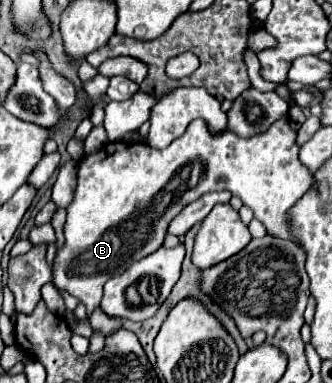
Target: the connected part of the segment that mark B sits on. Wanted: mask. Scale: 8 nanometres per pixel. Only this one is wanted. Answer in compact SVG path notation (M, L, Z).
M289 117L277 119L267 131L251 137L237 137L231 131L213 135L203 119L195 119L181 137L161 151L151 149L147 143L105 143L97 153L85 155L83 161L79 161L75 199L67 207L65 247L57 251L53 263L53 285L81 299L87 305L89 315L101 303L103 285L111 277L121 275L127 267L131 267L131 263L155 253L163 245L167 225L175 219L175 215L209 191L231 191L241 197L243 205L253 209L255 219L267 227L269 235L293 239L287 225L287 211L309 191L311 183L313 173L299 161L297 131L291 127Z

